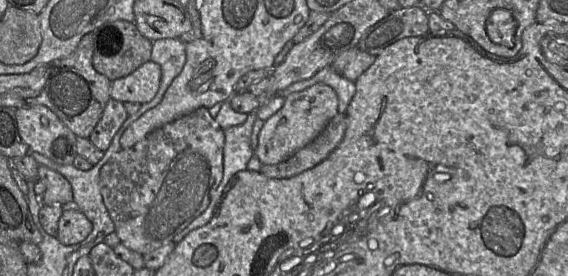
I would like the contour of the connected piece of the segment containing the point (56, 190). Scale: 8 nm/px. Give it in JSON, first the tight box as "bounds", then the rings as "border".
{"bounds":[38,165,76,208],"border":[[[39,165],[38,178],[45,185],[41,203],[45,205],[60,204],[65,208],[76,208],[73,203],[73,193],[70,183],[58,172]]]}

